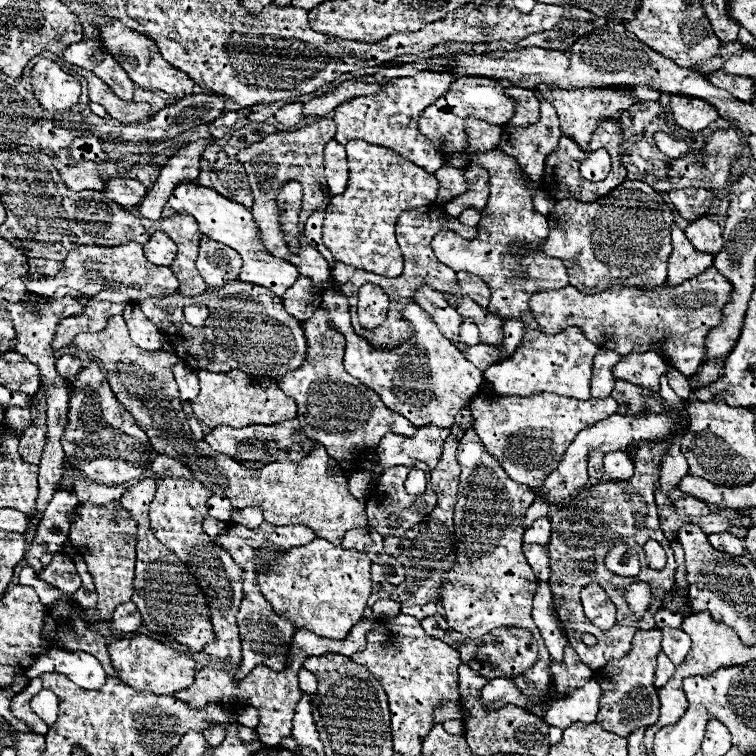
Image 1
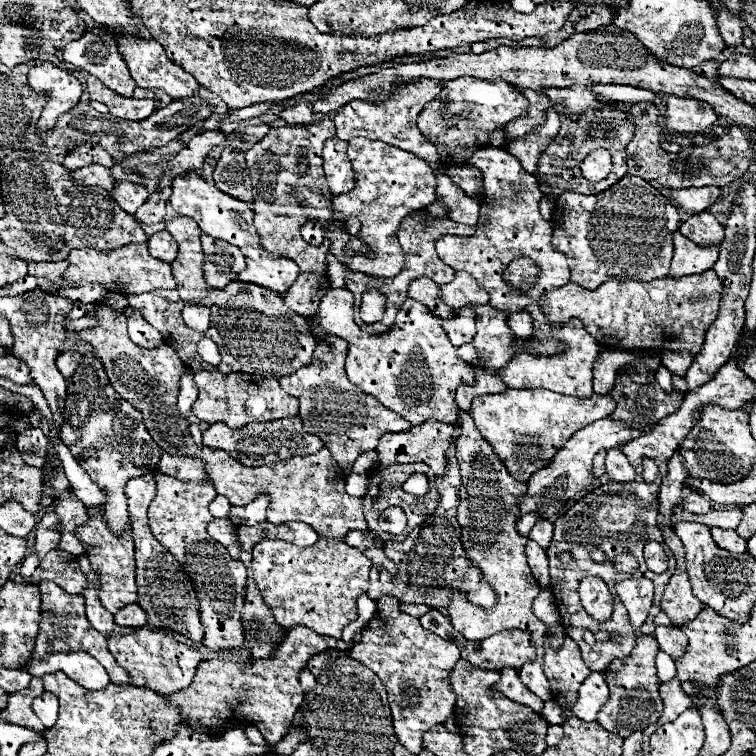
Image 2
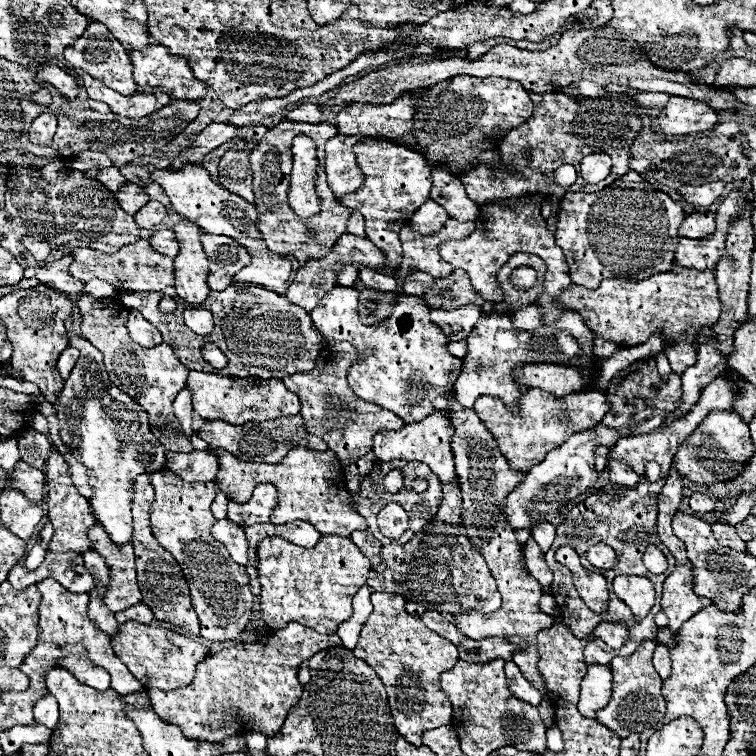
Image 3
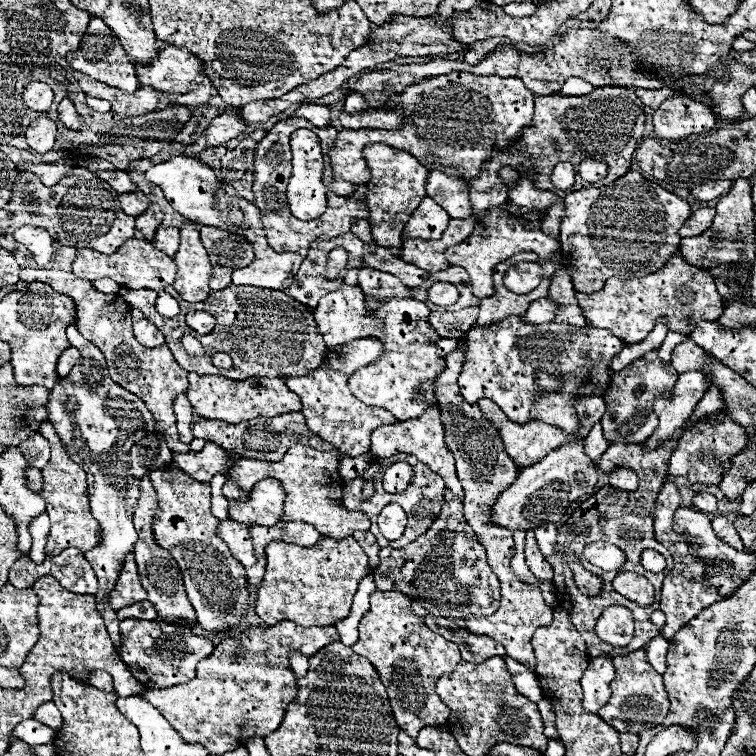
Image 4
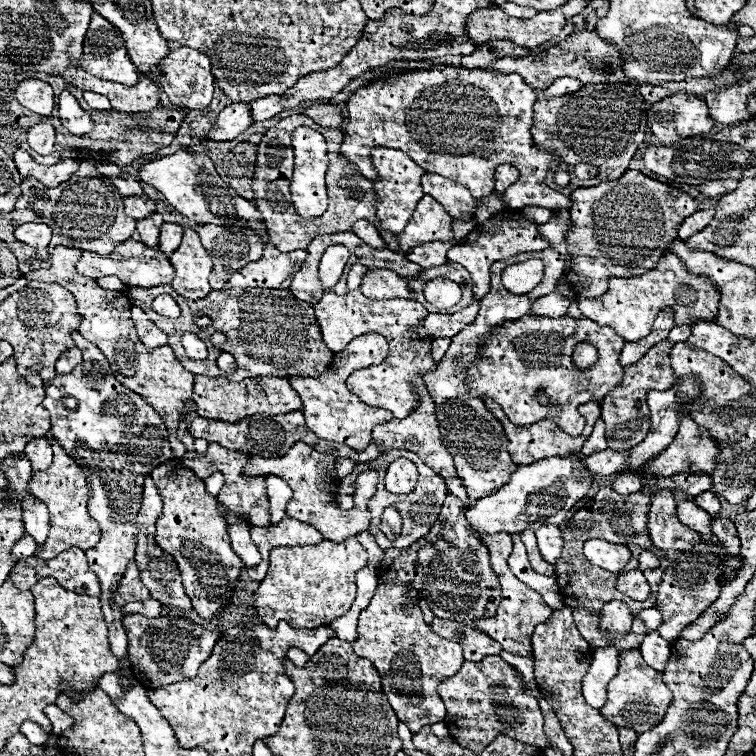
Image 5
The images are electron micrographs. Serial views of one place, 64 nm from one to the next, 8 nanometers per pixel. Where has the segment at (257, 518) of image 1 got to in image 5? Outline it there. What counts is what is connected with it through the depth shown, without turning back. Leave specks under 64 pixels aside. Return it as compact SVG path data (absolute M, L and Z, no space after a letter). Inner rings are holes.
M266 476L266 494L268 494L268 510L270 510L270 522L278 524L282 516L286 516L286 504L292 496L292 490L288 484L278 476Z

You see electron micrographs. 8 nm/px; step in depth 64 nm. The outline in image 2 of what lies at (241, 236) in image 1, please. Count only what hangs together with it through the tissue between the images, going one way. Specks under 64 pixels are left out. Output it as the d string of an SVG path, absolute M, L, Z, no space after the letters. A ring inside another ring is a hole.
M190 172L190 174L182 174L172 182L172 196L170 196L170 204L172 208L180 214L180 216L192 216L200 230L212 238L220 238L220 240L228 240L230 244L242 248L242 254L246 258L246 268L236 276L238 282L250 282L250 284L258 284L264 288L270 288L278 294L284 294L294 282L296 276L300 272L300 268L288 260L288 258L280 258L274 256L272 252L264 250L260 244L260 236L252 224L254 212L248 208L246 202L234 200L232 196L226 196L224 192L220 192L218 188L210 186L208 182L202 180L202 176Z

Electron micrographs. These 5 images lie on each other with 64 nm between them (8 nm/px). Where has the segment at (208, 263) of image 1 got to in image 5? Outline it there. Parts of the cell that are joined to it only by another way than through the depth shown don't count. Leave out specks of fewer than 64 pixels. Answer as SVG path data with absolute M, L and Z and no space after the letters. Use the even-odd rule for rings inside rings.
M238 222L234 226L204 224L198 234L214 262L214 270L210 274L212 290L222 290L236 270L260 260L264 250L262 238Z

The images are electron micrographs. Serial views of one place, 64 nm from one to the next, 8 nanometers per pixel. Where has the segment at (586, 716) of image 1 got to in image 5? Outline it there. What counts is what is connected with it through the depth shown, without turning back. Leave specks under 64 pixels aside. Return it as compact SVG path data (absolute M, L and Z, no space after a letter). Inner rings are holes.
M598 648L594 652L590 670L582 680L586 702L600 710L606 704L606 686L616 676L618 670L618 652L614 648Z

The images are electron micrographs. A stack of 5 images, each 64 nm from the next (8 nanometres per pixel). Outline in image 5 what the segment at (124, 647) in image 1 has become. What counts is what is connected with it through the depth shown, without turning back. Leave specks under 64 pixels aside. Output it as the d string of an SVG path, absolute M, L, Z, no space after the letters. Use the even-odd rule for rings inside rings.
M140 614L124 616L122 626L128 636L128 660L130 670L134 678L144 688L162 688L168 684L174 684L178 680L190 680L196 676L198 666L206 656L210 656L218 632L206 630L202 624L194 624L184 618L170 618L170 616L158 616L158 618L146 618Z

